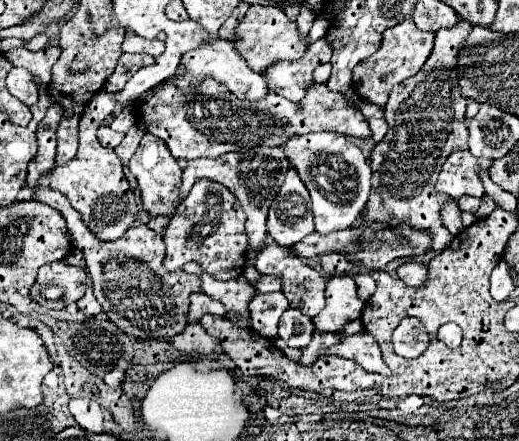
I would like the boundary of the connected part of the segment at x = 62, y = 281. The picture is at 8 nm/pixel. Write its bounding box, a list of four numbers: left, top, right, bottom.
[30,262,88,310]

